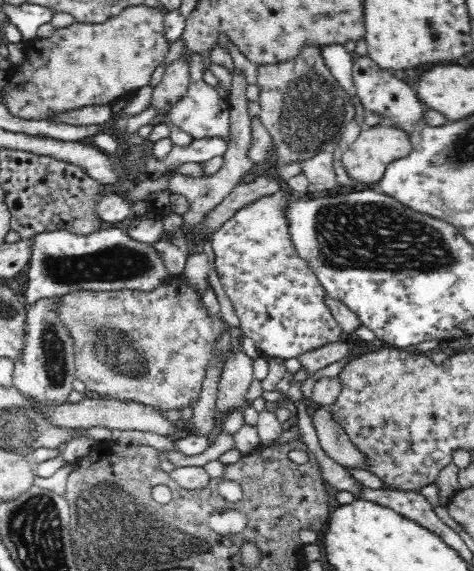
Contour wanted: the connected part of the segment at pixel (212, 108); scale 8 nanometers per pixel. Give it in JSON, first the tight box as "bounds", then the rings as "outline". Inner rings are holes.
{"bounds":[168,54,230,140],"outline":[[[194,54],[190,58],[190,84],[187,93],[176,101],[168,111],[168,117],[171,123],[176,125],[192,135],[194,139],[203,139],[208,137],[222,137],[225,140],[230,140],[230,109],[229,102],[217,94],[217,90],[203,80],[205,70],[204,58],[199,54]]]}

